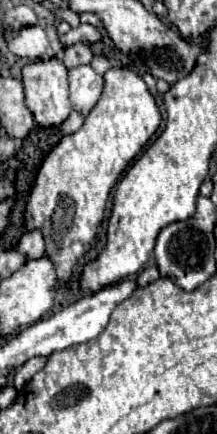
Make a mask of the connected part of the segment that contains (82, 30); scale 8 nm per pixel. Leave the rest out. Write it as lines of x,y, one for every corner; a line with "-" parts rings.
82,23
78,25
76,29
70,29
66,35
62,35
62,45
74,45
78,41
88,41
88,43
96,43
102,39
102,29
94,27
94,25
88,25
88,23

